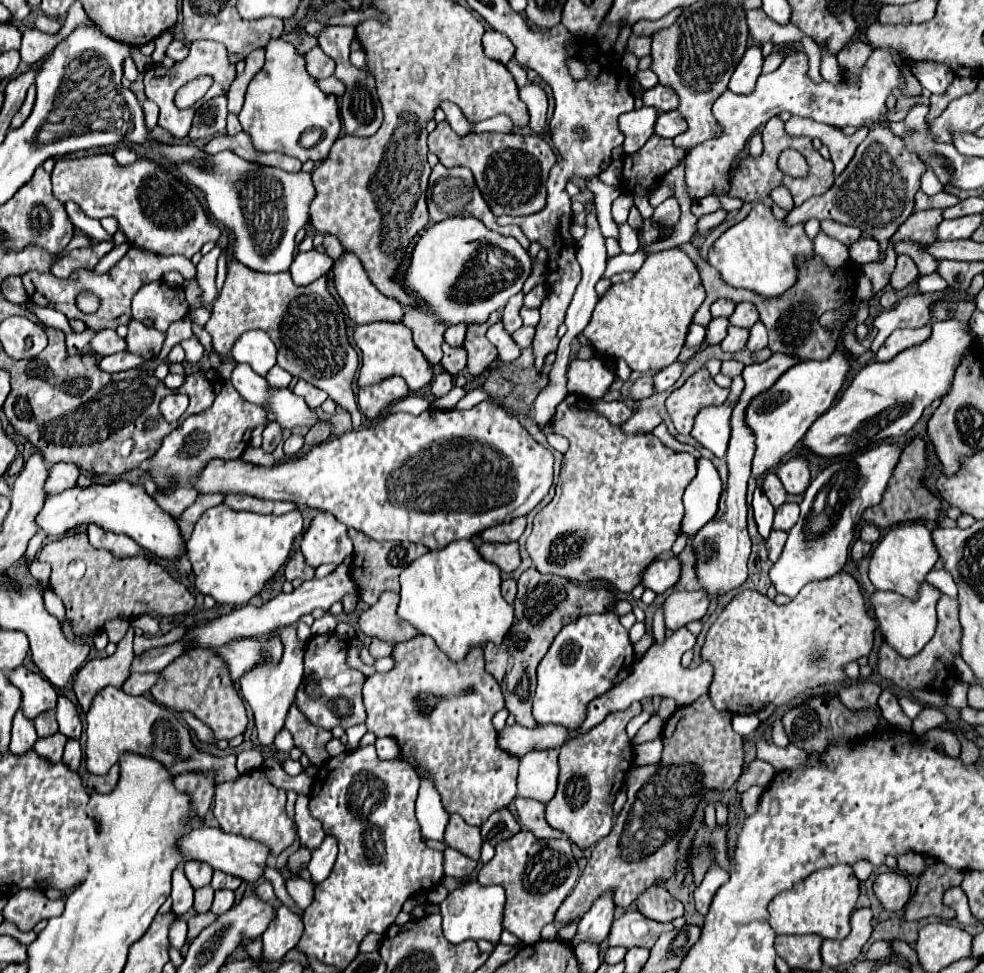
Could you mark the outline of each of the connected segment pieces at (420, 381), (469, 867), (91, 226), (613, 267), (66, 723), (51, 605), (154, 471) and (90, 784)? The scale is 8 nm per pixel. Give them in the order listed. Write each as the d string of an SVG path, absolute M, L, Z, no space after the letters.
M401 322L361 324L355 328L353 338L355 338L355 344L361 348L361 356L363 356L363 364L361 364L359 380L357 380L359 388L379 384L381 380L391 376L401 376L407 382L411 392L431 382L433 368L429 366L429 362L425 362L423 354L415 350L415 344L411 340L411 330L407 330L407 326L403 326Z
M447 848L445 850L445 876L453 876L453 878L467 878L475 872L477 862L467 858L465 854Z
M67 202L65 208L67 208L67 214L69 214L73 226L75 226L79 232L83 232L85 236L89 236L89 238L95 240L95 242L109 240L109 234L103 230L103 226L99 224L99 220L93 220L93 218L89 218L87 214L83 214L83 212L79 210L79 206L75 206L75 202Z
M637 250L635 254L619 254L615 258L609 258L603 278L611 278L613 274L619 274L619 272L637 272L643 266L645 258L647 254L643 250Z
M59 696L55 712L57 712L57 722L59 722L59 732L67 738L77 738L79 740L83 724L81 724L77 706L71 700L67 700L65 696Z
M49 588L45 590L43 598L48 612L57 617L61 624L66 624L67 618L62 600L56 596Z
M225 382L213 406L207 412L189 416L185 422L179 424L177 430L173 430L171 434L163 438L159 450L149 458L147 472L159 490L167 490L171 486L193 488L195 480L199 478L207 462L215 458L221 458L221 460L241 458L241 454L247 450L251 442L253 428L257 424L267 424L267 422L269 420L261 406L255 406L247 402L245 398L241 398L241 394L231 386L231 382Z
M115 764L105 776L89 776L87 778L87 792L93 794L93 790L95 790L99 794L107 794L115 788L117 780L119 780L119 766Z

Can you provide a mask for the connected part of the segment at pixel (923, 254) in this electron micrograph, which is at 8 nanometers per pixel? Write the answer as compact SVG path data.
M903 240L903 242L897 242L893 248L895 248L897 254L907 254L907 256L911 256L923 276L925 276L925 274L933 274L933 272L937 270L937 260L935 260L919 242Z

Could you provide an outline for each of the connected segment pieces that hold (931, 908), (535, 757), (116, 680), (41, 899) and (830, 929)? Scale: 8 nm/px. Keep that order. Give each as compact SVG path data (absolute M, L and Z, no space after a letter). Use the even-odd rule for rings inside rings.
M933 862L919 878L919 888L913 900L905 908L905 918L907 920L921 920L927 916L939 916L945 920L955 918L955 912L943 906L941 896L943 896L943 888L953 888L959 886L961 882L963 882L963 874L959 870L953 870L943 862Z
M535 750L525 754L519 764L519 796L533 798L539 802L549 802L557 792L559 776L559 750Z
M130 625L125 638L117 644L117 652L113 656L105 660L91 660L77 672L73 690L83 712L89 710L95 694L105 686L123 686L133 660L134 637L134 627Z
M19 890L13 894L3 908L5 920L15 922L21 930L33 930L39 920L49 920L61 916L65 908L63 896L59 900L49 900L41 890Z
M837 864L825 870L817 870L807 880L795 884L791 890L777 894L769 902L769 924L775 934L819 934L821 938L841 940L851 932L849 916L855 910L857 896L859 880L855 878L851 866Z

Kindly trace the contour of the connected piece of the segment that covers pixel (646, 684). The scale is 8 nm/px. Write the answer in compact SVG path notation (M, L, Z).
M679 628L675 632L671 632L671 636L667 636L663 642L655 642L647 654L633 666L631 674L613 690L609 690L607 694L603 694L601 698L595 698L589 708L587 708L587 718L581 724L581 734L589 732L593 726L597 726L599 722L603 722L603 718L613 712L613 710L625 710L629 708L633 702L641 702L643 698L653 698L653 696L665 696L665 698L673 698L677 700L679 706L691 704L693 700L697 700L699 696L709 692L709 684L711 684L711 672L699 672L697 668L683 668L681 666L681 656L691 650L697 642L697 636L691 634L687 628Z

